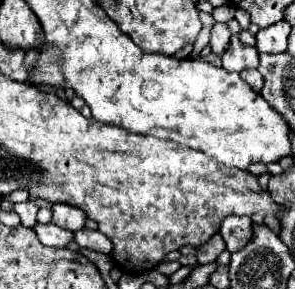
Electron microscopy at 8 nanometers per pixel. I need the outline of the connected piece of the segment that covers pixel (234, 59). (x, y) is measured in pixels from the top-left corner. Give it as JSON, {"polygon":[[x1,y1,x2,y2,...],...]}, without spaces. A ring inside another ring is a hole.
{"polygon":[[237,35,231,37,229,49,223,53,221,57,223,61,223,69,225,71,235,71,241,73,243,69,253,69,259,65,259,53,255,47,247,47,239,41]]}

